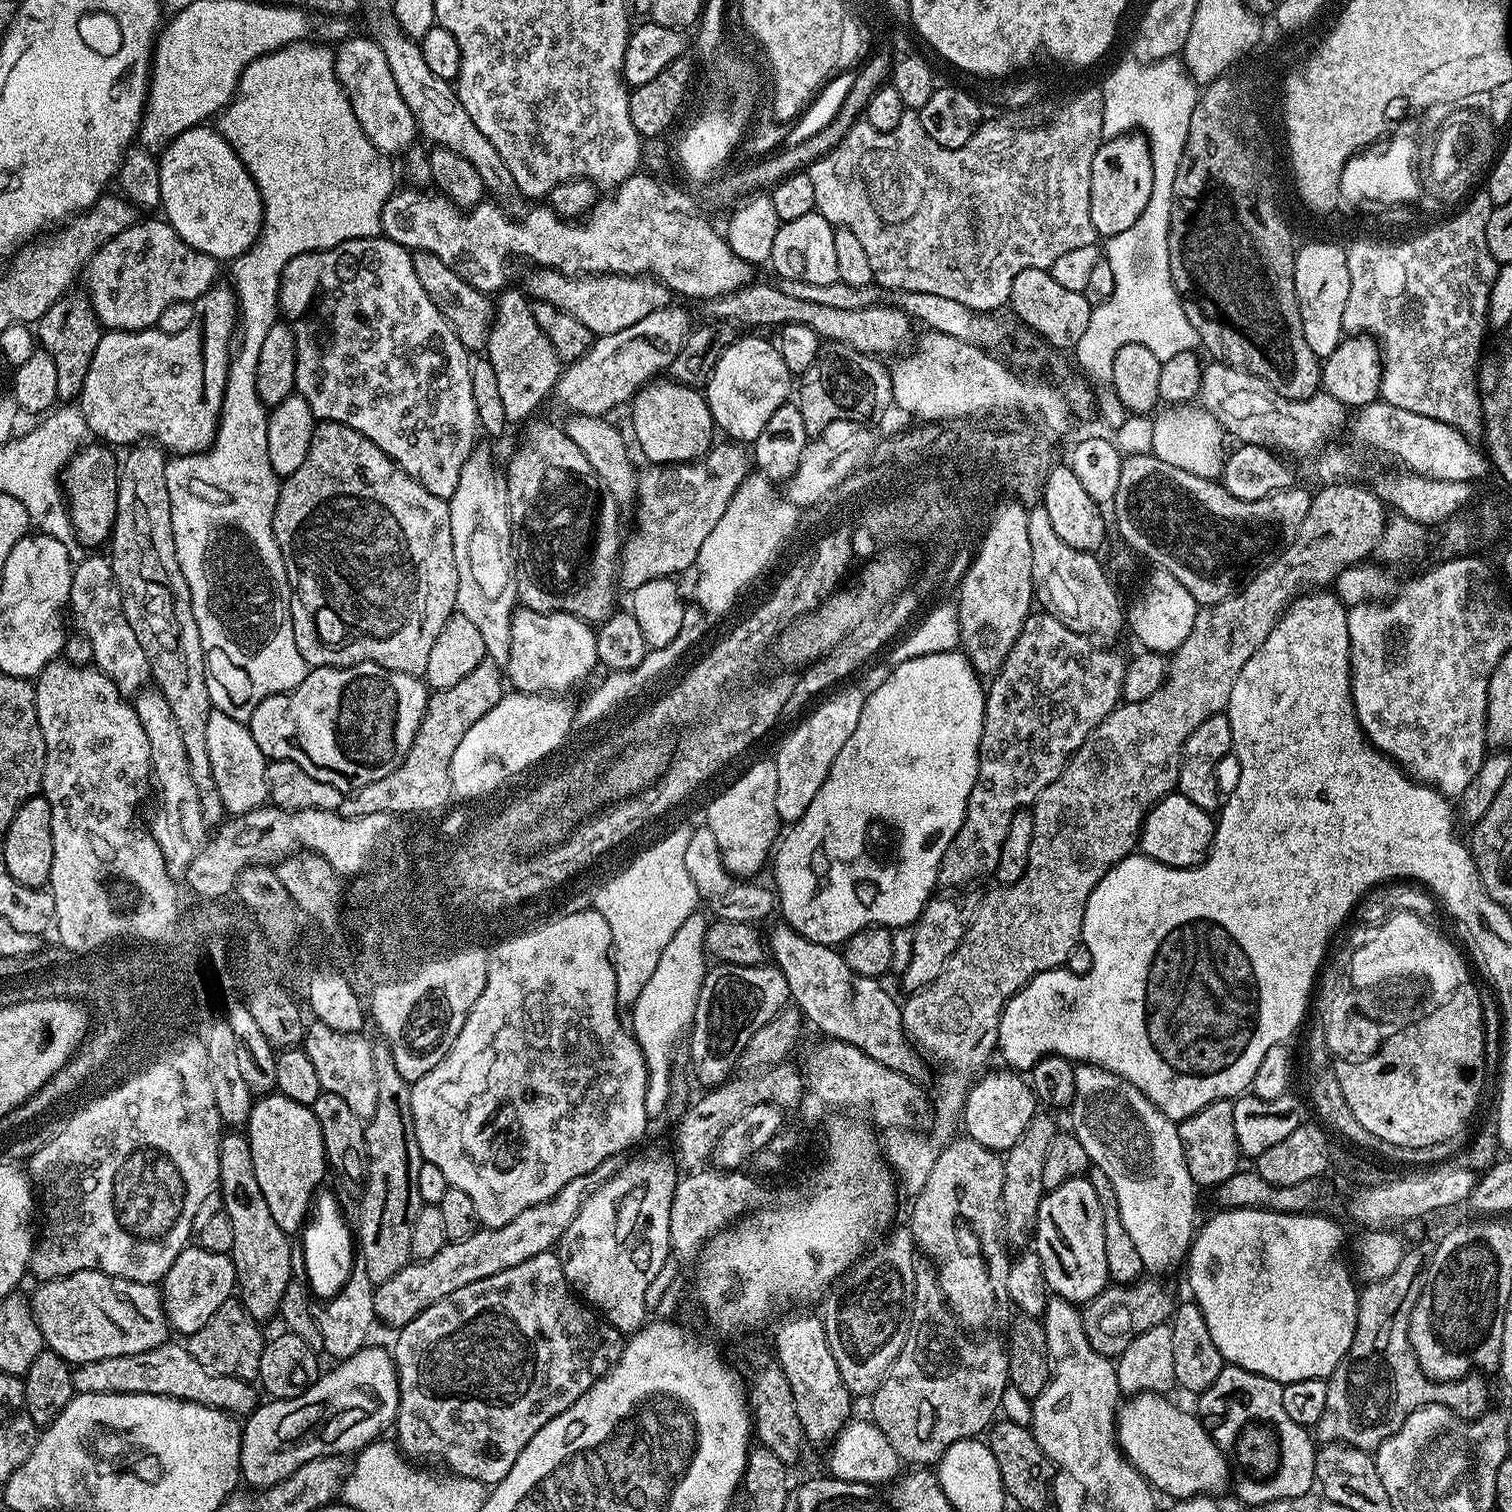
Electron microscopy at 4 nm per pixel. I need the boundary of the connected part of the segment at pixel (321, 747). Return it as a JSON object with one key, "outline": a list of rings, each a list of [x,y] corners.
{"outline":[[[351,664],[348,668],[312,668],[304,681],[292,691],[279,692],[258,702],[254,714],[246,723],[248,729],[254,734],[254,742],[258,742],[258,750],[262,750],[262,754],[269,761],[289,760],[302,766],[302,770],[306,770],[306,774],[310,774],[310,778],[318,778],[318,782],[327,782],[329,786],[334,786],[345,794],[354,794],[358,789],[370,786],[370,782],[378,782],[382,778],[386,778],[386,774],[395,770],[406,758],[406,754],[410,754],[410,746],[418,734],[418,726],[424,717],[429,695],[430,689],[421,677],[386,670],[377,664]]]}

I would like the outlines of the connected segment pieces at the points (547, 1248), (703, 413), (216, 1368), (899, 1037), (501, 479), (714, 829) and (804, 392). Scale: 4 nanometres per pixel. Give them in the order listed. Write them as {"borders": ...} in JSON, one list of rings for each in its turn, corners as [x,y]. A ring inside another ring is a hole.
{"borders":[[[[611,1156],[592,1172],[566,1182],[566,1186],[562,1186],[562,1190],[558,1190],[552,1200],[522,1210],[518,1218],[510,1218],[506,1226],[481,1227],[479,1232],[470,1234],[470,1238],[444,1244],[442,1250],[434,1254],[434,1258],[412,1260],[402,1270],[398,1270],[394,1278],[386,1278],[386,1282],[375,1285],[374,1314],[377,1321],[381,1325],[389,1324],[392,1330],[399,1330],[418,1318],[422,1310],[446,1298],[446,1294],[454,1294],[454,1290],[462,1290],[462,1286],[470,1286],[470,1282],[490,1278],[490,1274],[502,1274],[502,1270],[510,1270],[510,1266],[518,1266],[526,1262],[526,1258],[534,1258],[534,1254],[553,1251],[563,1241],[564,1231],[570,1222],[574,1222],[580,1207],[621,1167],[621,1157]]],[[[671,378],[653,379],[640,388],[630,407],[632,432],[649,465],[671,466],[698,460],[714,443],[714,425],[705,393],[690,384],[677,384]]],[[[233,1298],[222,1302],[218,1310],[193,1336],[187,1337],[186,1347],[188,1352],[208,1372],[219,1376],[237,1376],[239,1380],[255,1381],[260,1375],[262,1350],[266,1343],[266,1336],[260,1333],[261,1321],[249,1314],[239,1299]]],[[[779,922],[766,932],[766,948],[774,959],[775,967],[780,969],[786,978],[786,986],[791,1003],[799,1008],[801,1015],[809,1025],[820,1031],[825,1037],[841,1040],[858,1050],[862,1054],[870,1054],[874,1062],[882,1062],[882,1066],[900,1072],[903,1076],[920,1078],[924,1072],[925,1061],[921,1053],[906,1039],[904,1023],[900,1017],[901,1005],[883,988],[879,979],[870,976],[860,976],[850,966],[846,966],[843,955],[833,945],[810,942],[802,934],[798,934],[787,922]]],[[[477,446],[472,449],[470,458],[466,460],[466,466],[462,466],[462,474],[458,478],[458,490],[454,490],[454,494],[448,502],[450,510],[450,538],[454,542],[454,566],[458,570],[458,594],[456,595],[456,612],[459,615],[470,618],[471,624],[482,633],[482,643],[486,645],[484,651],[487,659],[494,661],[496,664],[507,665],[510,658],[510,626],[512,625],[512,616],[516,613],[518,607],[518,597],[516,594],[516,554],[512,543],[512,519],[510,518],[510,506],[507,500],[507,482],[505,477],[499,472],[496,473],[497,461],[494,459],[494,452],[491,447],[483,448]]],[[[772,758],[750,765],[721,796],[713,798],[712,805],[708,808],[706,826],[718,841],[722,862],[733,877],[752,878],[755,877],[752,876],[755,872],[760,872],[763,868],[765,871],[782,828],[780,815],[776,813],[777,798],[778,770],[775,759]]],[[[821,343],[814,366],[810,366],[798,380],[798,403],[809,437],[815,438],[826,432],[832,422],[870,422],[868,420],[893,407],[892,373],[879,363],[883,364],[875,355],[854,350],[848,344]]]]}

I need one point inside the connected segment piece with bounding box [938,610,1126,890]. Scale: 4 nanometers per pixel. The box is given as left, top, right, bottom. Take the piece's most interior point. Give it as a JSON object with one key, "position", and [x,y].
{"position":[1055,686]}

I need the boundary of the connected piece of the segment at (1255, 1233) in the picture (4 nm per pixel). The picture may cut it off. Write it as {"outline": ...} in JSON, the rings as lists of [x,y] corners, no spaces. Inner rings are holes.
{"outline":[[[1230,1208],[1227,1210],[1217,1211],[1217,1216],[1212,1216],[1208,1220],[1208,1224],[1201,1223],[1198,1231],[1195,1233],[1192,1246],[1188,1250],[1186,1257],[1186,1269],[1188,1268],[1188,1288],[1192,1291],[1191,1299],[1202,1310],[1202,1318],[1206,1318],[1206,1326],[1210,1326],[1210,1338],[1214,1338],[1214,1346],[1218,1346],[1218,1350],[1224,1356],[1225,1361],[1229,1365],[1237,1368],[1245,1368],[1259,1376],[1265,1376],[1271,1380],[1277,1380],[1280,1384],[1289,1384],[1295,1380],[1305,1380],[1306,1378],[1314,1378],[1315,1380],[1323,1380],[1331,1376],[1332,1372],[1338,1366],[1338,1362],[1342,1362],[1342,1358],[1346,1354],[1346,1350],[1350,1350],[1350,1342],[1354,1342],[1354,1330],[1358,1322],[1358,1306],[1360,1298],[1358,1295],[1357,1285],[1354,1283],[1353,1277],[1348,1276],[1316,1276],[1332,1259],[1336,1256],[1336,1251],[1340,1248],[1340,1228],[1332,1220],[1327,1220],[1324,1216],[1312,1216],[1313,1214],[1297,1214],[1295,1212],[1273,1212],[1266,1208]]]}

